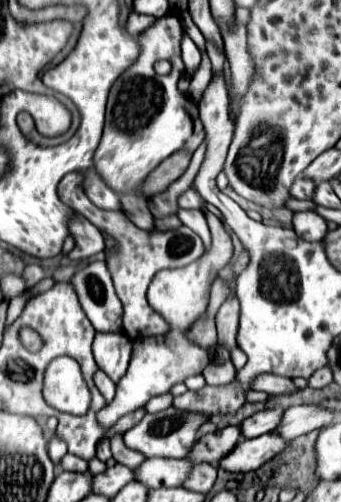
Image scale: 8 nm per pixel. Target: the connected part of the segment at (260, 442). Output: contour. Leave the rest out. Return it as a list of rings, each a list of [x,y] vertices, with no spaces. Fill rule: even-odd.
[[[275,432],[257,436],[251,440],[243,440],[239,442],[239,446],[235,446],[231,454],[223,458],[221,466],[229,472],[251,472],[263,466],[265,462],[269,462],[279,452],[283,452],[289,444],[291,440],[285,440]]]

